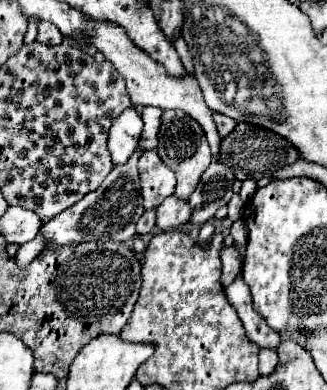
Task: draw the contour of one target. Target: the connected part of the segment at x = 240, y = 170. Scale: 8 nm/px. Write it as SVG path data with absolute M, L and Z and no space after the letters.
M238 123L236 129L228 137L222 139L222 151L218 157L218 161L226 163L230 169L234 169L234 173L240 181L244 181L244 179L258 181L284 165L292 165L298 159L300 159L300 153L286 139L282 139L280 135L270 133L262 127L254 127L250 123Z

